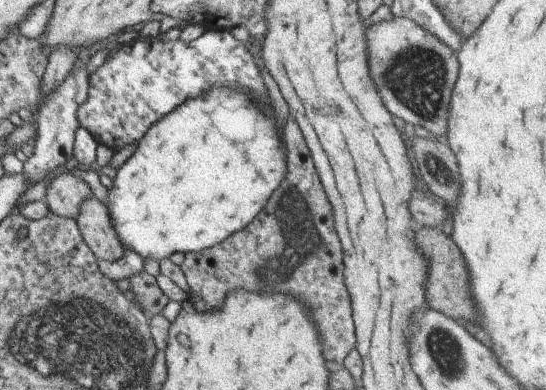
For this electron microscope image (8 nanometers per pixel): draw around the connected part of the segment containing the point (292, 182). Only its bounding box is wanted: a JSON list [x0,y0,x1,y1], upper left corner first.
[180,115,356,363]

